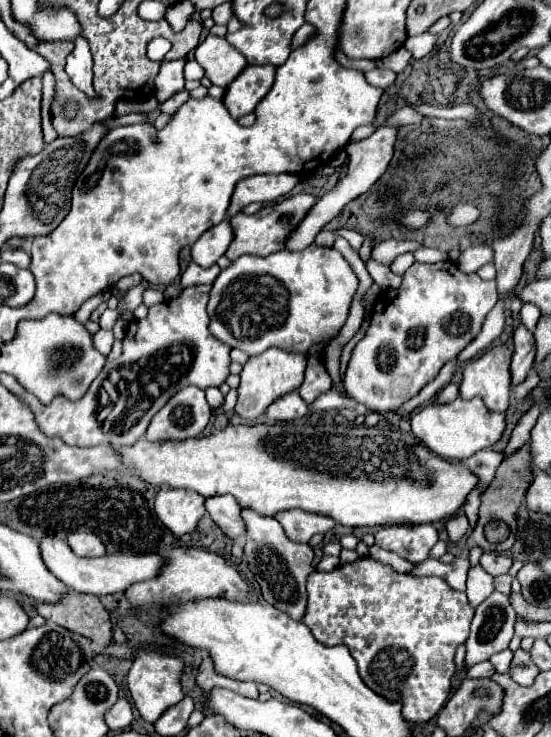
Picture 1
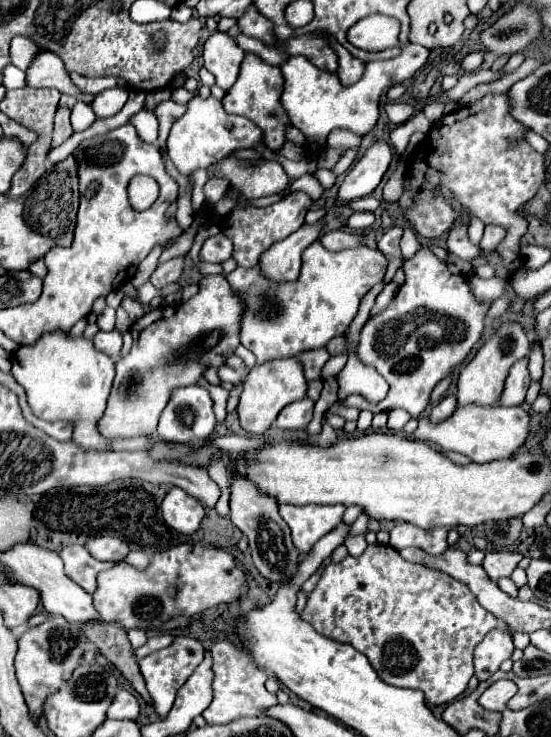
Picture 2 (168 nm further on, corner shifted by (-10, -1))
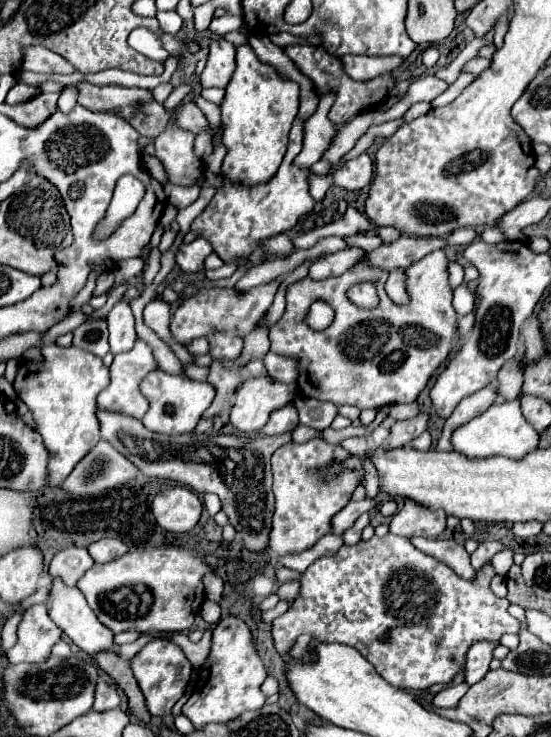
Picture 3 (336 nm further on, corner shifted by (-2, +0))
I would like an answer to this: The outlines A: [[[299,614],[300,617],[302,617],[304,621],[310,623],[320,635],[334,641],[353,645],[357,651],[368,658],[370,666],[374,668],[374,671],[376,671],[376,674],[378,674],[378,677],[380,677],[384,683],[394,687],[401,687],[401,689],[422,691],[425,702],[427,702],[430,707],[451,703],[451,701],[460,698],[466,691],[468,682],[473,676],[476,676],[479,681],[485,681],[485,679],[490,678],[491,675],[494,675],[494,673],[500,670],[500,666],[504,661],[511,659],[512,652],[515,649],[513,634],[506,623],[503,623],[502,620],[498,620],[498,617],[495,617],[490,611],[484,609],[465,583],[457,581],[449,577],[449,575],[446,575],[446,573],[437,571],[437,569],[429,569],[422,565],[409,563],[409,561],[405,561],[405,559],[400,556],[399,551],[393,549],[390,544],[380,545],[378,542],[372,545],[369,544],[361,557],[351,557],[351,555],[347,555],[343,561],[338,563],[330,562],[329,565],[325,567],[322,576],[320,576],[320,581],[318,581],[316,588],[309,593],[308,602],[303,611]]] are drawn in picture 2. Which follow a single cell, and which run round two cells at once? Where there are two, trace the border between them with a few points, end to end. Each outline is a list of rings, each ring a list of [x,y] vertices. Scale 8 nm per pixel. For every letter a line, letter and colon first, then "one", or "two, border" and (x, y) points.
A: two, border (508, 630), (500, 627), (492, 628), (474, 648), (472, 652), (474, 675)

